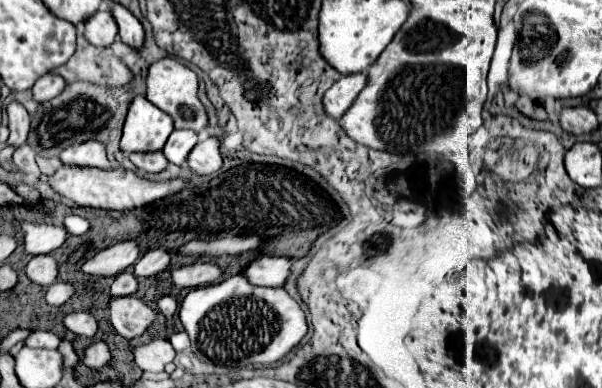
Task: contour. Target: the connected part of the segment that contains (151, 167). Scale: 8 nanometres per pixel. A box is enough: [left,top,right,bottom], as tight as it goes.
[129,151,167,173]

